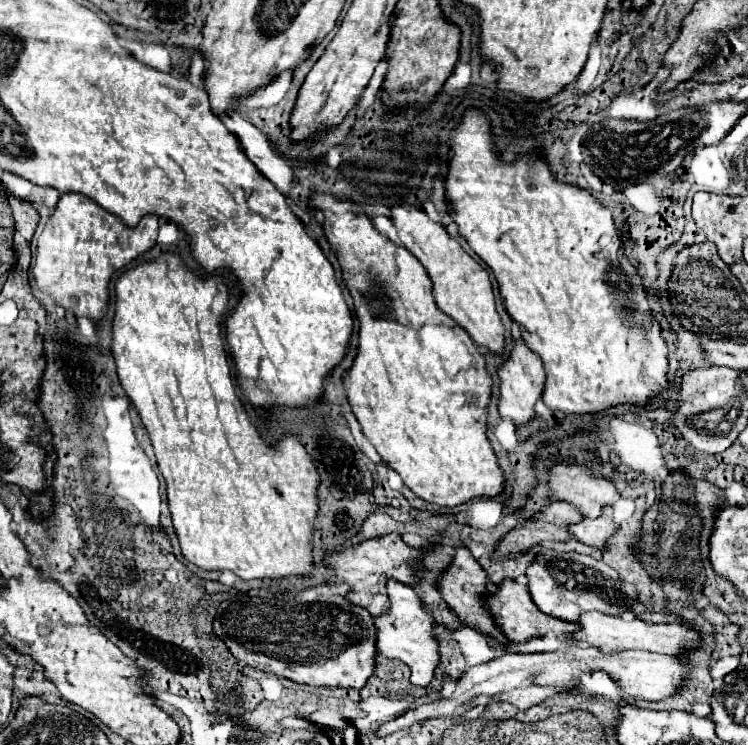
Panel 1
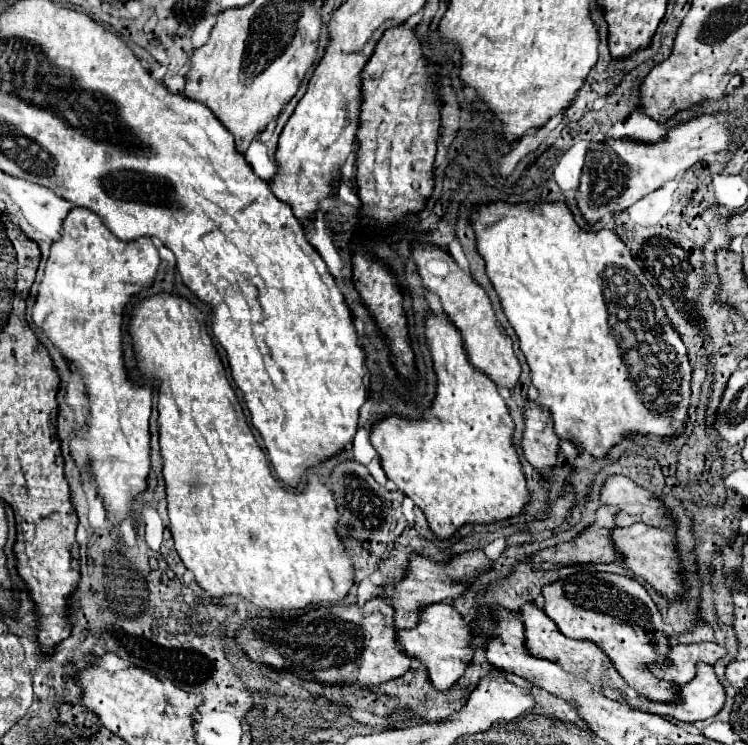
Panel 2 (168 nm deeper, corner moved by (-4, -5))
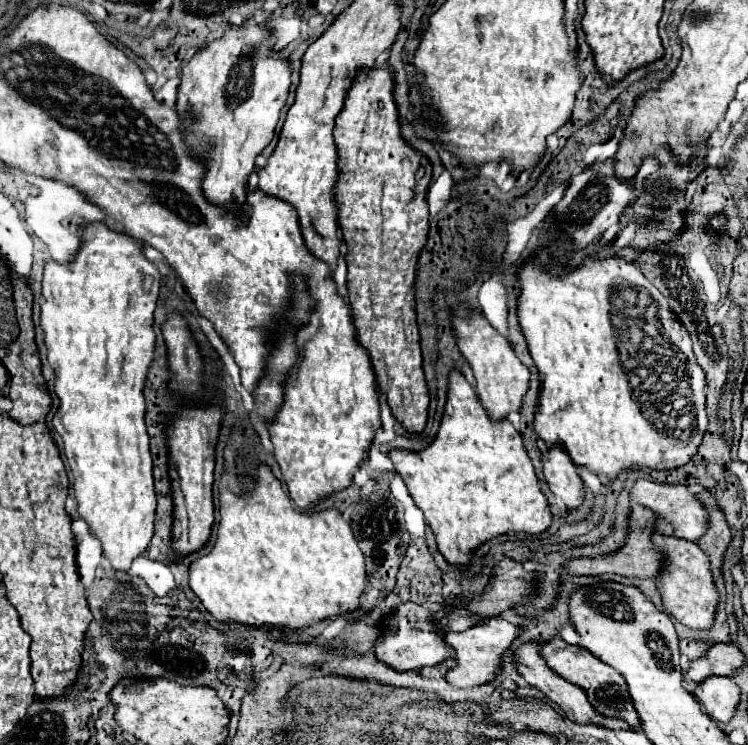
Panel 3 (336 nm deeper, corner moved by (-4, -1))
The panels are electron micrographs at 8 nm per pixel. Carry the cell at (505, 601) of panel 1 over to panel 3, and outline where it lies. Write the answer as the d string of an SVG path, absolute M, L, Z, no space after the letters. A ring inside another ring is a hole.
M559 635L545 641L545 643L539 643L539 653L541 657L547 661L547 665L559 673L563 679L567 679L569 683L575 683L579 687L583 687L589 695L589 701L591 705L597 707L599 713L607 715L607 717L615 717L615 719L623 719L627 721L627 725L631 729L635 729L639 725L639 717L637 717L637 711L633 707L633 701L629 697L629 691L627 691L627 683L625 679L621 677L621 673L617 673L613 667L605 665L603 661L599 661L593 653L589 653L587 649L583 647L577 647L577 645L569 645L567 641L563 641Z

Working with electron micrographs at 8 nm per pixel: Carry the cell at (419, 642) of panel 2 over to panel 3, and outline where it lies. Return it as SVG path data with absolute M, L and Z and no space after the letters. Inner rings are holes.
M499 617L481 619L477 621L477 625L473 625L463 633L445 633L445 643L455 651L455 661L457 661L457 665L447 671L445 681L451 683L453 687L473 687L493 681L501 663L501 655L509 649L517 633L519 633L517 625L507 623Z

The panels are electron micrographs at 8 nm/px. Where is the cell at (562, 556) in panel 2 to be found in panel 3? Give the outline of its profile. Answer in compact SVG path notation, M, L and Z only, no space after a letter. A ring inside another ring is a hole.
M631 505L629 513L629 527L627 527L627 537L625 545L613 553L607 555L597 555L597 557L575 557L567 559L563 563L563 569L571 575L599 575L599 573L619 573L625 577L655 577L659 567L661 567L661 553L651 545L649 535L653 533L653 511L643 507L643 505Z

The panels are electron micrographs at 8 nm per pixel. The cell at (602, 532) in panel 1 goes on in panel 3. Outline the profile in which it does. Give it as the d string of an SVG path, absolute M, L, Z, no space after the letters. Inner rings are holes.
M653 533L651 539L653 539L651 543L665 557L663 565L661 565L661 573L657 573L657 577L655 577L657 591L661 595L665 611L669 615L673 615L685 627L691 627L691 629L711 627L719 595L715 591L715 585L713 585L707 555L701 551L699 545L695 545L691 541L685 541L685 539L665 537L665 535L659 535L659 533Z

